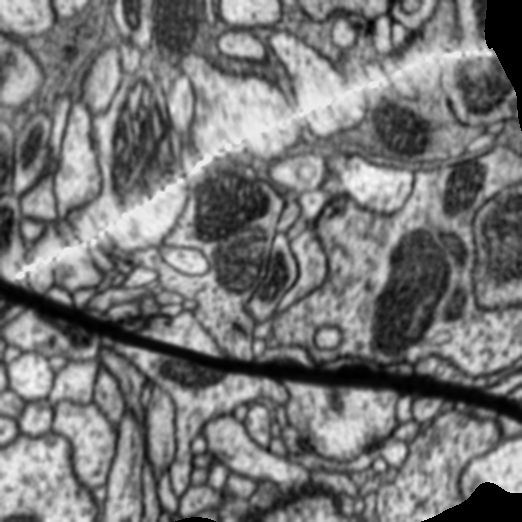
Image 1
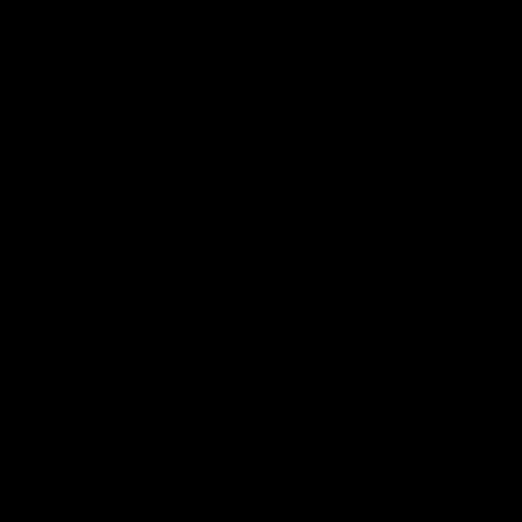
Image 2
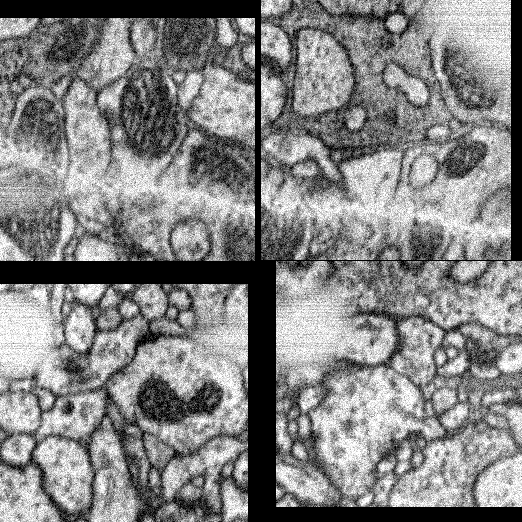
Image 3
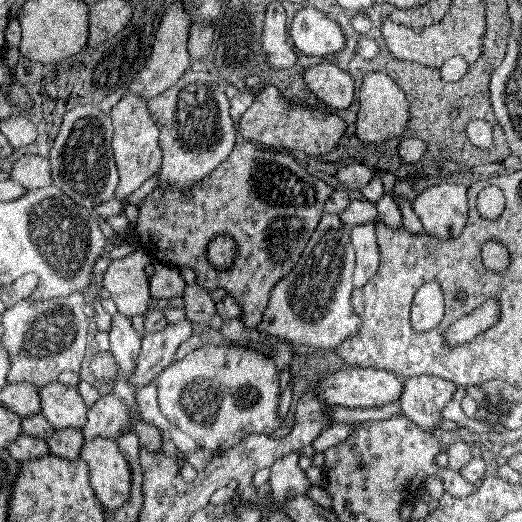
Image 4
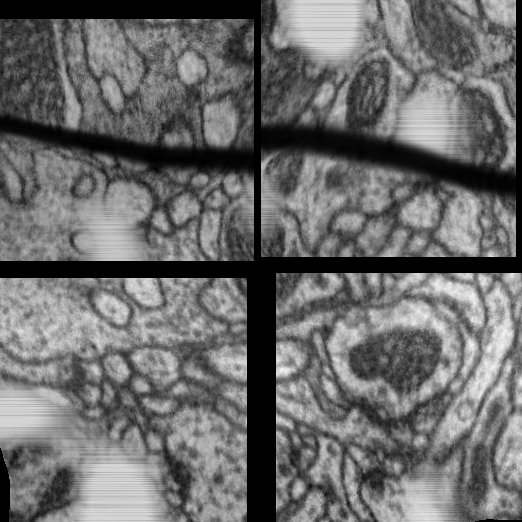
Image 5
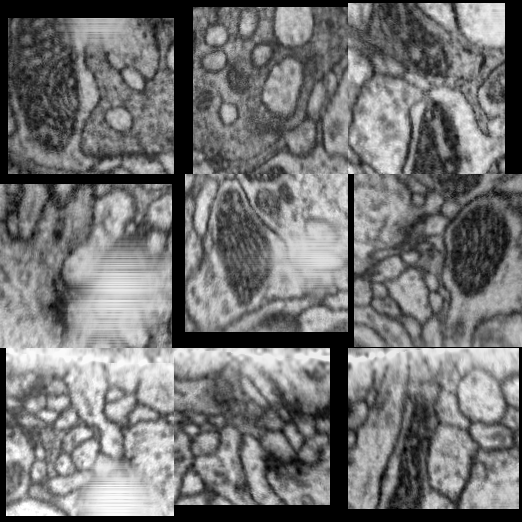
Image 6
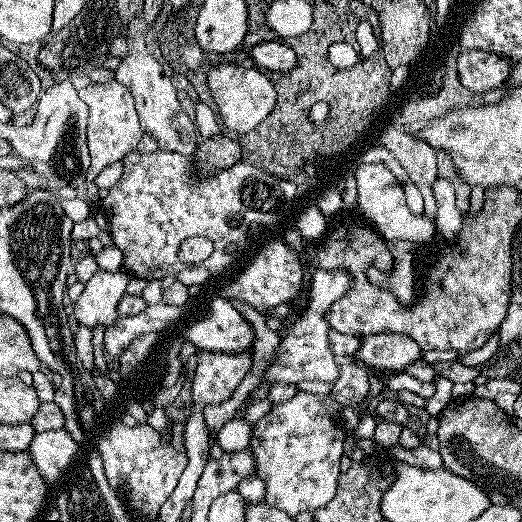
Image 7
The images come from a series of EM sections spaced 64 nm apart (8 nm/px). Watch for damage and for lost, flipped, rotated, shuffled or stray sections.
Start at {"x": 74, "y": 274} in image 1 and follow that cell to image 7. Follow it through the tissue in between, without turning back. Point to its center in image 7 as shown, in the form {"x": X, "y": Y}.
{"x": 97, "y": 307}

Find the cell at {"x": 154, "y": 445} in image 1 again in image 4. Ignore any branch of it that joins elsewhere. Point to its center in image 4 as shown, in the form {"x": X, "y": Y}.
{"x": 198, "y": 460}

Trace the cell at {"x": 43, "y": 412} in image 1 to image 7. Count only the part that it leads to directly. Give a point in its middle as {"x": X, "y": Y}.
{"x": 8, "y": 438}

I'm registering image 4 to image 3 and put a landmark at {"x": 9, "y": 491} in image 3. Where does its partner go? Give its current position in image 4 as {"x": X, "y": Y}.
{"x": 65, "y": 484}

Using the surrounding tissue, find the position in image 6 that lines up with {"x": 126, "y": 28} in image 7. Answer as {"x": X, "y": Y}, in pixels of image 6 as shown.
{"x": 361, "y": 16}

